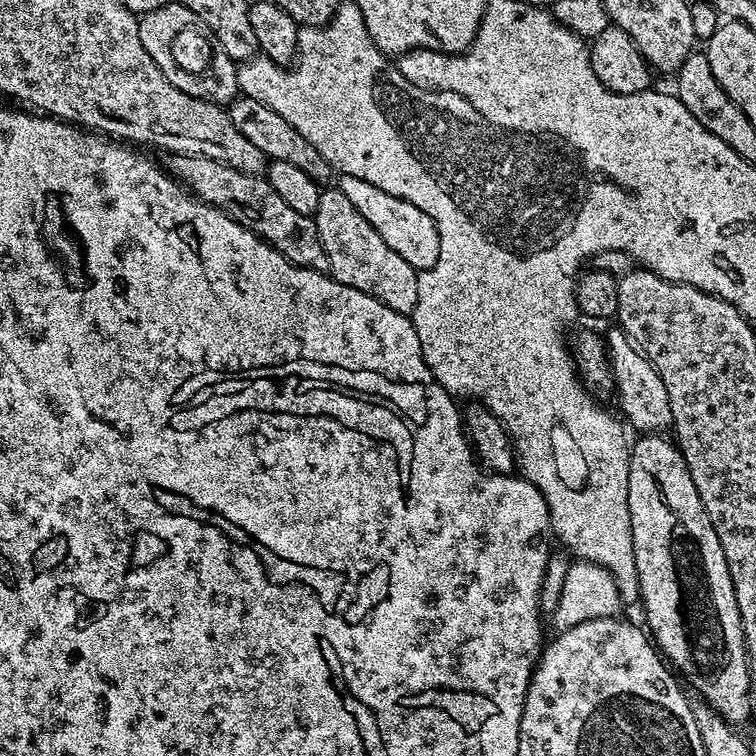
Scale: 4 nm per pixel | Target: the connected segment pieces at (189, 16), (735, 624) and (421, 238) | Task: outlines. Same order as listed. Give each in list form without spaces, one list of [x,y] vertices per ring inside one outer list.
[[[169,2],[153,12],[139,17],[140,37],[142,46],[146,46],[146,54],[154,58],[158,70],[173,84],[182,90],[182,94],[190,94],[199,100],[211,104],[227,106],[237,99],[238,64],[225,52],[220,51],[220,45],[212,37],[210,26],[198,18],[186,6],[178,2]]]
[[[644,434],[630,448],[628,505],[634,558],[640,579],[640,604],[644,608],[643,623],[660,655],[679,673],[683,683],[689,689],[692,687],[695,695],[709,704],[723,720],[739,726],[747,718],[752,704],[748,701],[748,651],[744,648],[744,631],[734,598],[734,584],[718,534],[714,534],[714,526],[702,506],[702,498],[698,498],[694,478],[690,478],[686,458],[679,447],[666,437],[664,434]]]
[[[341,173],[337,177],[336,186],[346,194],[346,198],[349,198],[354,208],[362,214],[362,218],[374,226],[382,240],[396,254],[401,255],[406,262],[410,263],[413,269],[421,272],[433,268],[441,250],[441,239],[438,238],[438,230],[434,220],[428,214],[423,213],[413,203],[387,194],[386,191],[371,186],[370,182],[364,182],[353,175]]]

